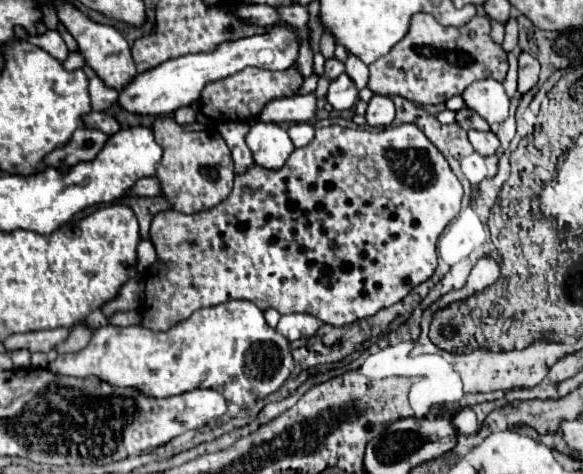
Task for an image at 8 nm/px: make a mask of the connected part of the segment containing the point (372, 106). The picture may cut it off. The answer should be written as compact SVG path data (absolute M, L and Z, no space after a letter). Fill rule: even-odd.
M376 94L372 96L372 100L368 102L368 110L366 110L366 122L370 126L378 126L378 128L386 128L394 122L394 102L390 96L382 96Z

